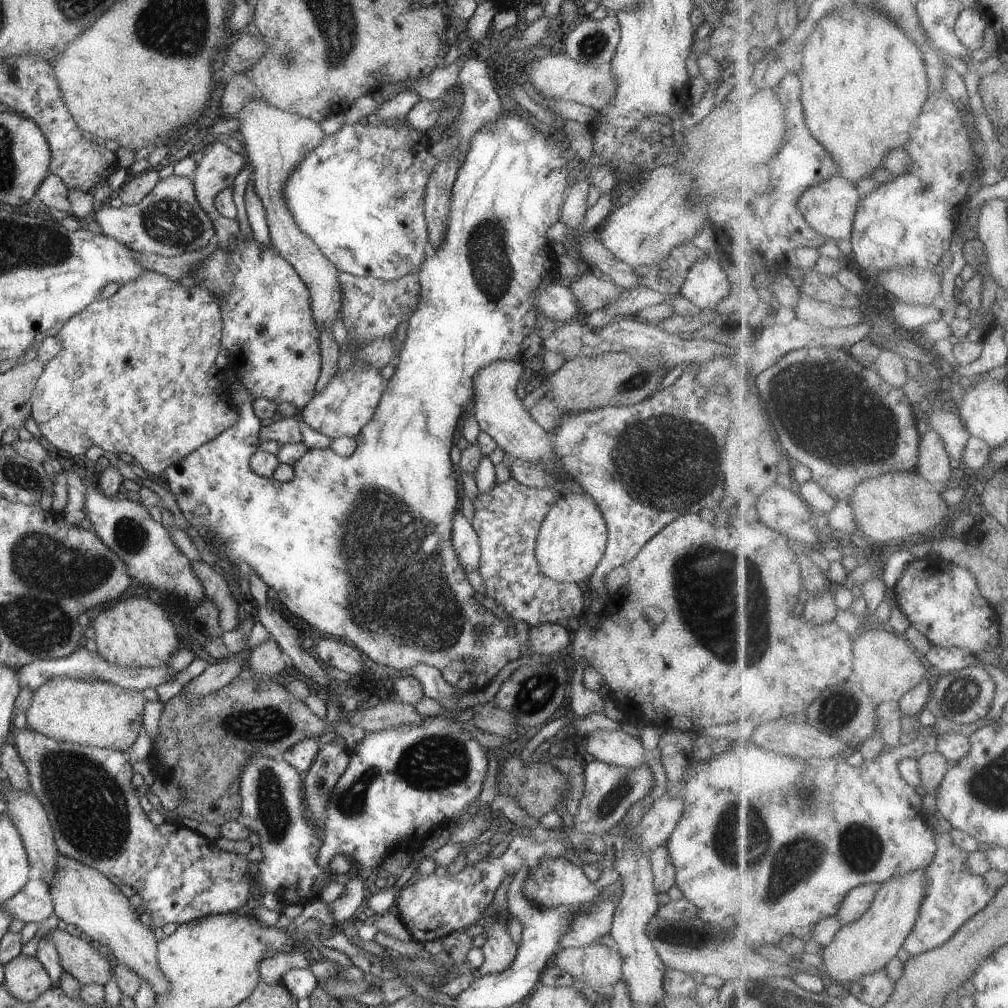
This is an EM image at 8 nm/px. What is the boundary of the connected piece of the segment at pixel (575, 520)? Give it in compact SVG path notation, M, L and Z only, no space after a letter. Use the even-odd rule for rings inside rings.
M583 494L563 495L542 522L536 540L536 559L540 572L556 582L584 584L592 576L598 562L605 554L608 528L598 504Z

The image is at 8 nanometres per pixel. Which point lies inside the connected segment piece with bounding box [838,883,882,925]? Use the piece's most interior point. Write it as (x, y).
(858, 903)

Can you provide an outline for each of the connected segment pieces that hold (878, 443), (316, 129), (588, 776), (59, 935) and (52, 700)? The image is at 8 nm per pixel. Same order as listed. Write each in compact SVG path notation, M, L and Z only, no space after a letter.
M825 347L804 348L794 350L794 352L790 352L790 354L784 356L778 364L772 366L772 368L768 368L766 372L762 372L754 382L759 388L762 388L763 398L766 402L770 402L770 404L767 404L766 409L762 411L762 414L771 417L774 420L773 424L778 426L778 434L782 434L782 446L788 450L786 455L790 454L792 458L796 458L800 463L810 466L814 472L813 481L818 482L818 484L828 490L831 496L840 499L840 501L845 501L851 505L852 500L854 500L854 490L862 482L870 478L884 476L884 474L890 474L890 472L918 471L922 434L920 434L920 428L918 428L919 420L916 418L916 412L914 412L910 398L908 398L908 394L904 392L904 389L894 387L890 382L884 380L882 374L876 370L876 367L872 363L871 365L867 364L864 366L848 350Z
M254 99L240 108L236 117L241 121L238 129L239 139L245 143L244 156L252 161L252 178L255 192L267 214L267 225L272 246L285 258L308 287L311 296L313 324L321 330L332 329L341 310L342 272L322 254L314 241L298 226L286 201L283 199L283 187L287 178L312 149L323 143L325 134L320 123L297 114L281 111L264 101Z
M592 760L581 770L586 785L580 798L579 811L574 816L573 831L587 836L591 834L602 836L608 833L612 826L616 826L628 814L632 804L642 801L650 793L655 781L655 776L647 763L640 764L638 768L626 768Z
M56 927L42 937L46 936L52 938L58 950L62 969L70 972L80 985L98 984L104 987L113 980L107 957L102 956L97 945L92 944L90 940L76 937Z
M56 676L34 691L32 704L26 712L27 727L56 741L126 753L136 742L138 734L142 730L146 702L142 691L114 686L114 684L108 684L102 680L74 680L74 678L66 678L66 676Z

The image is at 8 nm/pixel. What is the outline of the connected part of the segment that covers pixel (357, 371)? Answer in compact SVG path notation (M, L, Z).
M353 357L352 364L346 372L338 376L334 375L325 389L320 394L314 395L308 404L305 404L301 410L301 417L308 426L326 436L334 439L338 437L355 439L366 424L372 420L386 385L387 381L377 370L369 365L362 367L356 365Z

